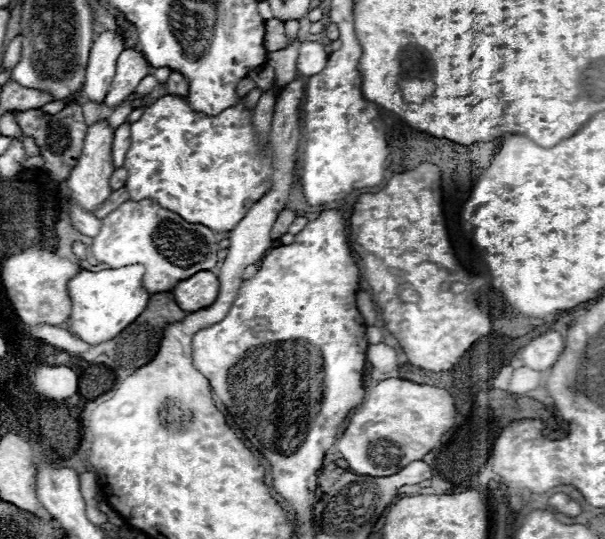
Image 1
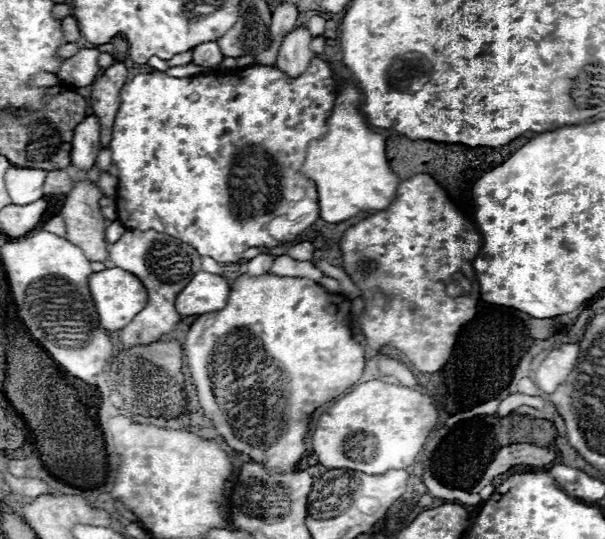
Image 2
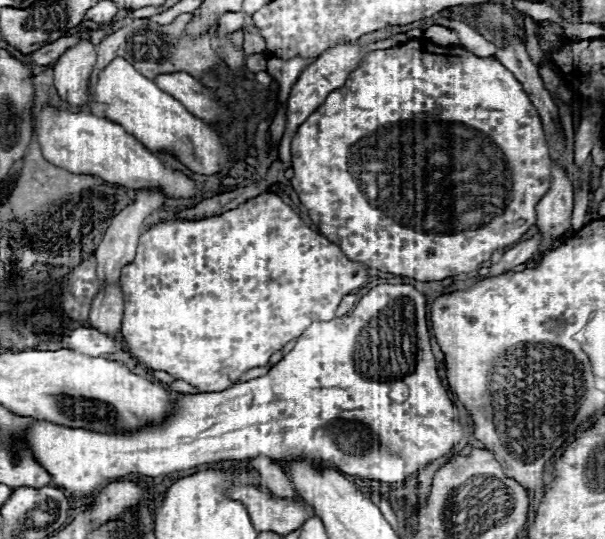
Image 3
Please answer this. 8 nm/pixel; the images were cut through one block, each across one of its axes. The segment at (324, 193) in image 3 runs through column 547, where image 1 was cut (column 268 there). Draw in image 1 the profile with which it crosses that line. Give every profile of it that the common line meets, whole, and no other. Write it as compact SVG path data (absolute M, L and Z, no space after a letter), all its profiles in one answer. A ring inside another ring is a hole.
M164 96L152 104L138 122L130 124L130 150L124 162L128 170L126 190L134 202L150 198L162 208L186 218L186 222L204 224L218 234L228 234L238 226L248 208L270 192L272 154L270 142L260 150L258 134L254 134L252 126L252 112L244 108L242 98L218 116L206 116L194 112L186 98Z

